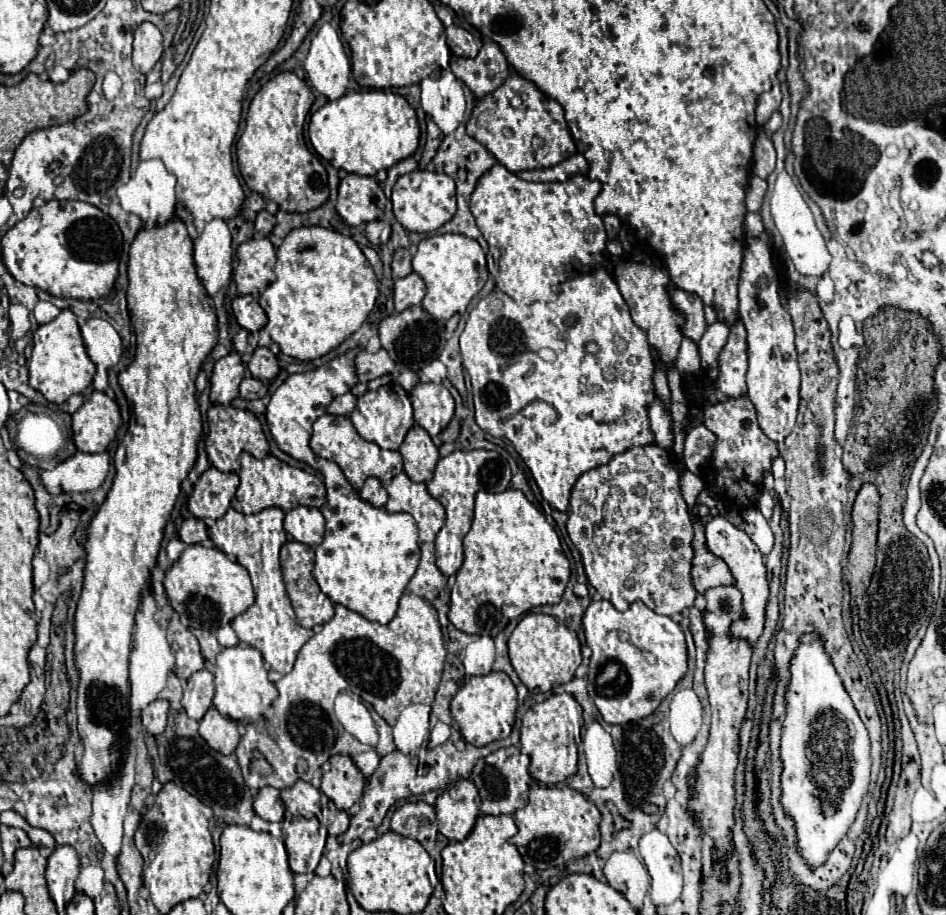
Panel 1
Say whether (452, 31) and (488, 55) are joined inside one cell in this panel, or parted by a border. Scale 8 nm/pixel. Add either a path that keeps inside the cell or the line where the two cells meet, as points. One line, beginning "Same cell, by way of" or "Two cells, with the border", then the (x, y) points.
Two cells, with the border (452, 56), (474, 58), (478, 54), (478, 51), (480, 51), (481, 49), (482, 41)

